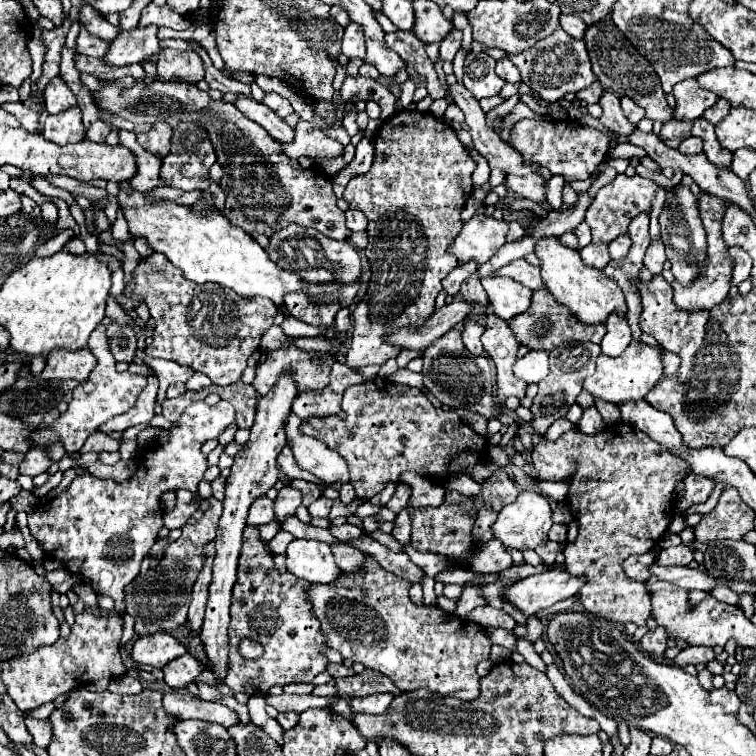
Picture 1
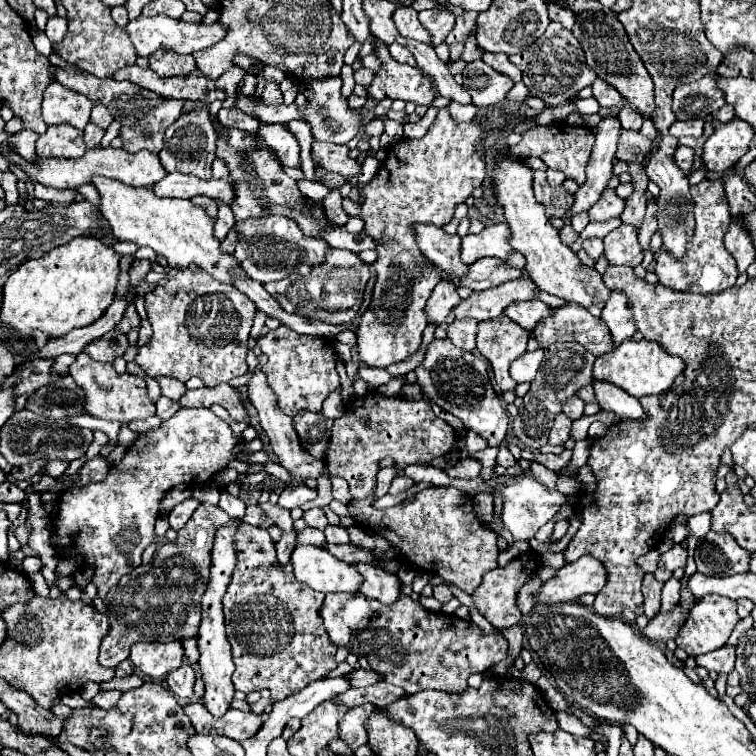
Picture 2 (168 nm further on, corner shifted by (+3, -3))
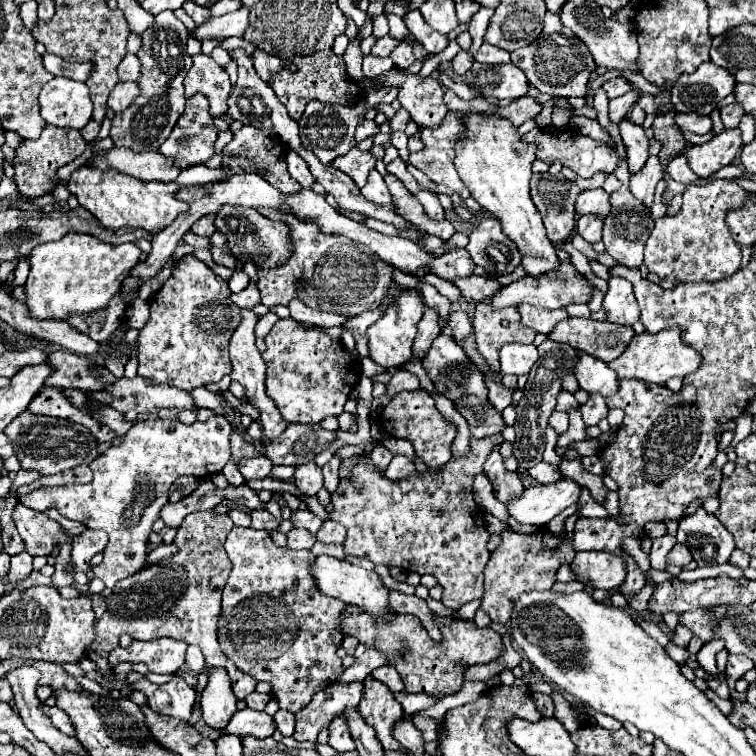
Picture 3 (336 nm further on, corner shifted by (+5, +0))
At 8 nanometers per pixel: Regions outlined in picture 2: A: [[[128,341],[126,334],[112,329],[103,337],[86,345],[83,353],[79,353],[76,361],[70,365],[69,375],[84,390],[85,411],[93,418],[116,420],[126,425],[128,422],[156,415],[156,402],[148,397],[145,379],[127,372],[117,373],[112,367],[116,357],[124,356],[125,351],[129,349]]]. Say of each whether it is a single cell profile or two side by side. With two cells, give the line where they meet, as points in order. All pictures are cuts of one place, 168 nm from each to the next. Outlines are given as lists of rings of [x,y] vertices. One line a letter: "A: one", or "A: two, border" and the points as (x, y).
A: two, border (83, 353), (85, 352), (95, 360), (111, 362)

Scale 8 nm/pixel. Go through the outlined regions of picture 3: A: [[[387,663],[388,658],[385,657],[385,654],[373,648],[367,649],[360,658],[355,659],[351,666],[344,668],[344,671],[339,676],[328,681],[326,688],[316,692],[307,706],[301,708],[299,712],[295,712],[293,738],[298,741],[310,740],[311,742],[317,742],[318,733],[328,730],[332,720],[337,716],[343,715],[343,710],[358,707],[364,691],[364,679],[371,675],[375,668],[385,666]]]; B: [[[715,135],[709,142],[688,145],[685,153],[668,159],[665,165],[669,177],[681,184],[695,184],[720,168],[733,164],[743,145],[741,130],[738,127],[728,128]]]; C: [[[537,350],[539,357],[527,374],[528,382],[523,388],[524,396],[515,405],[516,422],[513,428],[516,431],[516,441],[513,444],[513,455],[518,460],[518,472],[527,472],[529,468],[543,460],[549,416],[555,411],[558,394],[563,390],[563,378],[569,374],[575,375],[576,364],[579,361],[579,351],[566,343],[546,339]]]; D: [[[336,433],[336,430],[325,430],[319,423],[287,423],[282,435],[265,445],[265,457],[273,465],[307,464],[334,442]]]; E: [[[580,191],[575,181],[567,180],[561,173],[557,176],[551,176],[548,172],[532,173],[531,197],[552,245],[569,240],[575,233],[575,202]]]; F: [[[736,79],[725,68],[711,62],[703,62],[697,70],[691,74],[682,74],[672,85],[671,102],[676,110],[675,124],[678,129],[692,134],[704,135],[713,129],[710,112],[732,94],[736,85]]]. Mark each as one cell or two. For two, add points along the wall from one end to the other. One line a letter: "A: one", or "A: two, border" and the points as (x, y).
A: two, border (362, 683), (360, 681), (336, 682), (333, 685), (326, 686)
B: two, border (685, 153), (684, 155), (689, 167), (702, 178)
C: one
D: one
E: one
F: two, border (677, 113), (695, 112), (700, 115), (709, 115)

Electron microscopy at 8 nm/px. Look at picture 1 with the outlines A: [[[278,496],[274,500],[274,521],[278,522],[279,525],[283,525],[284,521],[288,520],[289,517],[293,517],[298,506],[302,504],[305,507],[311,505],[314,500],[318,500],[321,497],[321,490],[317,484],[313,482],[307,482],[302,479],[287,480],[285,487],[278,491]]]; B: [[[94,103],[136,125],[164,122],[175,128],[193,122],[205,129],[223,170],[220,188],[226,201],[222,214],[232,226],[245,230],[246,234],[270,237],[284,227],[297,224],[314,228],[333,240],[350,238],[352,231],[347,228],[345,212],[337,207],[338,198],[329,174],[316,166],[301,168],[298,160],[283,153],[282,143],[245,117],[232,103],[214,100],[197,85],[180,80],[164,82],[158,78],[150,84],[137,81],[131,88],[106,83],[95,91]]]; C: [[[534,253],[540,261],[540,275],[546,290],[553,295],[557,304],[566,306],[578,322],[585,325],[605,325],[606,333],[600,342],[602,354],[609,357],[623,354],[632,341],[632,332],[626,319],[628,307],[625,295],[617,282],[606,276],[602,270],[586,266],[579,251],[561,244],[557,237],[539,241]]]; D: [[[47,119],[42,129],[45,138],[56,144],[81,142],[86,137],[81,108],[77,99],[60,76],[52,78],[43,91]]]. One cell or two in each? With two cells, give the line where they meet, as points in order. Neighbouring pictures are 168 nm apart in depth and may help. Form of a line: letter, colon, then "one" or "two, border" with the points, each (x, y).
A: two, border (286, 482), (301, 493), (302, 503)
B: one
C: two, border (625, 318), (614, 312), (606, 318), (603, 322), (604, 324)
D: two, border (76, 105), (62, 111), (48, 115)

